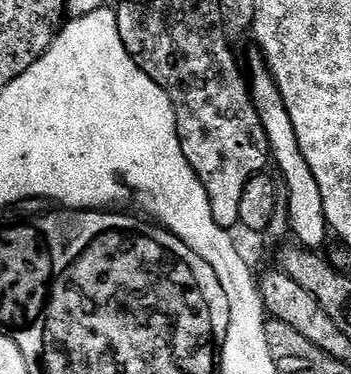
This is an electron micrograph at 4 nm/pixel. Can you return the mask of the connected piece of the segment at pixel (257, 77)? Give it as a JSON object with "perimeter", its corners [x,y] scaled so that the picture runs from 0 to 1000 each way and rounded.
{"perimeter":[[[729,144],[718,160],[718,182],[718,203],[712,193],[718,270],[758,348],[772,425],[798,447],[798,460],[821,489],[815,532],[829,628],[835,634],[843,628],[855,639],[846,644],[880,668],[920,666],[923,639],[940,631],[940,612],[917,551],[917,508],[906,508],[906,484],[895,479],[895,465],[849,390],[849,369],[838,358],[838,326],[826,326],[826,305],[803,273],[803,251],[792,241],[786,211],[778,209],[749,147]]]}

